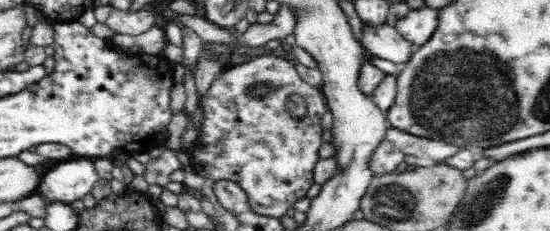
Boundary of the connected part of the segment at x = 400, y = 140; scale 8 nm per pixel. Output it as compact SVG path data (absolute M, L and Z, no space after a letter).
M389 127L386 139L392 142L404 155L417 157L421 164L439 164L453 157L461 149L454 144L413 136L407 132Z

